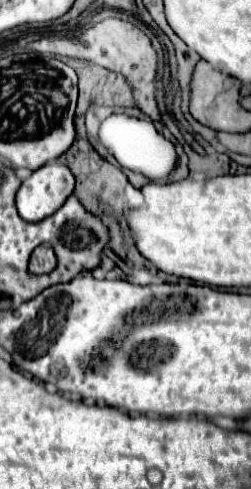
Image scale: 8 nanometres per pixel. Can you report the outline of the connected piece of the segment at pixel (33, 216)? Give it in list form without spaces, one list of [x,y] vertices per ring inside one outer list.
[[[59,161],[33,171],[17,191],[17,211],[25,221],[43,221],[53,215],[73,193],[75,177],[71,169]]]

